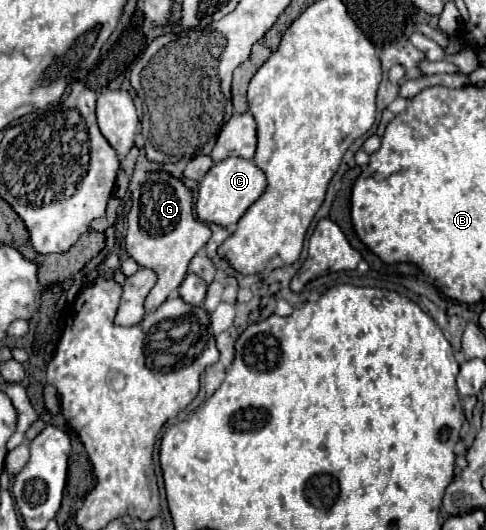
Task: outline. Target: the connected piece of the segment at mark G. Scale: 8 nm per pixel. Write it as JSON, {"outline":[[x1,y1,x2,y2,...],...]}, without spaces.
{"outline":[[167,172,147,174,145,182,133,190,131,200,133,206,127,214,129,226,125,236,125,250,141,268,149,268,157,274,157,284,145,298,145,310,151,312,179,288,181,280,187,276,189,260,207,244,211,230,205,222,199,222,193,216,191,192,183,186,181,180]]}

